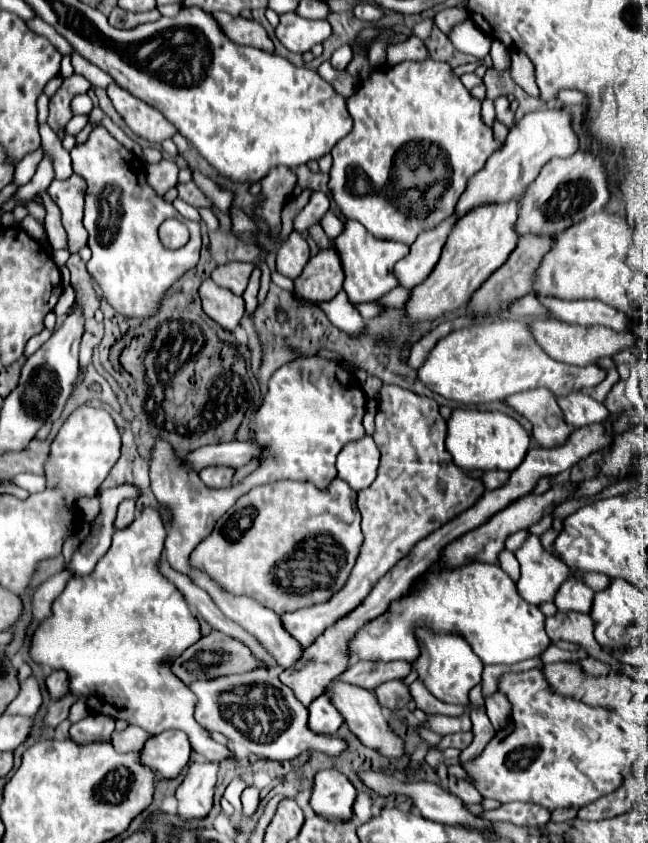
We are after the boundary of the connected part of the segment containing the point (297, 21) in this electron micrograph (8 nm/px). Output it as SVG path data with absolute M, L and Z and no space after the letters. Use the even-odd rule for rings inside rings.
M296 13L280 15L280 25L276 27L278 41L292 53L306 53L316 43L322 43L330 35L328 21L302 19Z

